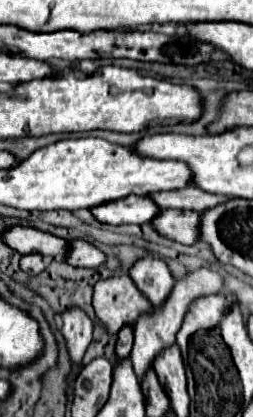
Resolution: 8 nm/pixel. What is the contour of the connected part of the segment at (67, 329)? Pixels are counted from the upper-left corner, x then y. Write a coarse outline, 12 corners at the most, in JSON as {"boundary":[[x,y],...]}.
{"boundary":[[80,307],[64,311],[62,333],[78,367],[92,341],[92,321]]}

